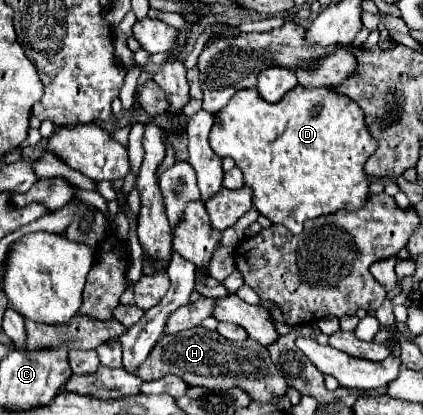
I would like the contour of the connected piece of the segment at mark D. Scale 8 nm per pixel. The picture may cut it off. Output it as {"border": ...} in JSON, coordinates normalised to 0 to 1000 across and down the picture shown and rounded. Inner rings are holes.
{"border":[[[697,207],[664,246],[636,251],[603,212],[584,212],[565,217],[541,251],[513,270],[513,284],[518,299],[508,294],[494,323],[504,366],[522,381],[546,376],[556,386],[556,400],[574,414],[579,448],[598,458],[598,501],[645,540],[664,540],[688,564],[707,564],[726,525],[797,506],[844,506],[868,487],[872,443],[858,395],[891,361],[891,342],[872,328],[863,280],[835,241],[783,222],[778,212]]]}

